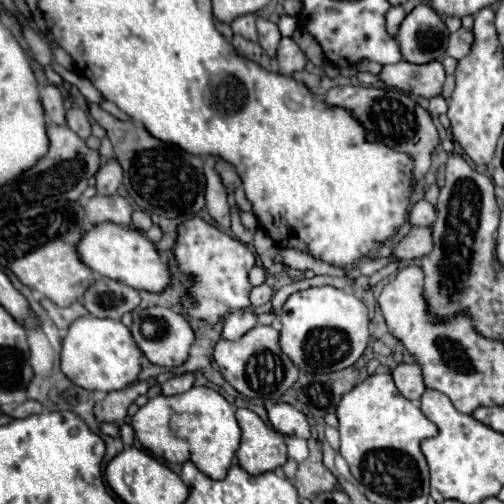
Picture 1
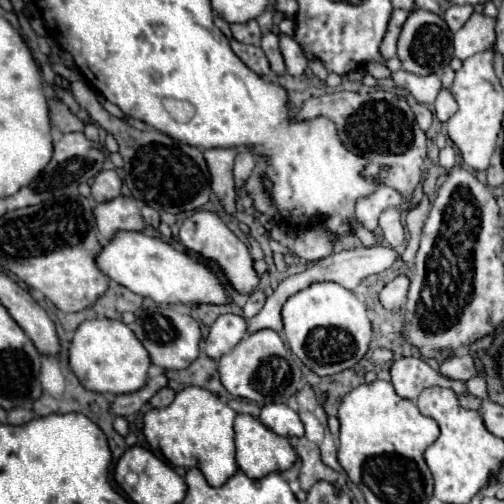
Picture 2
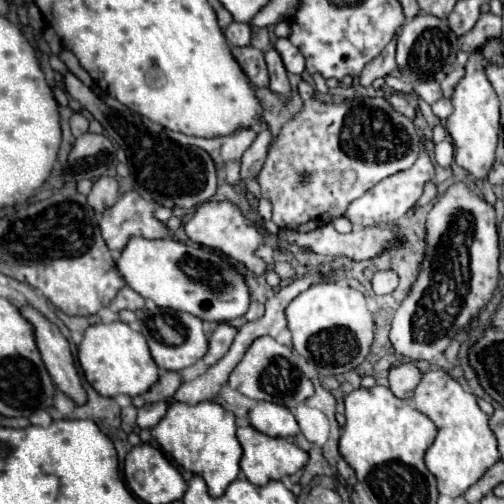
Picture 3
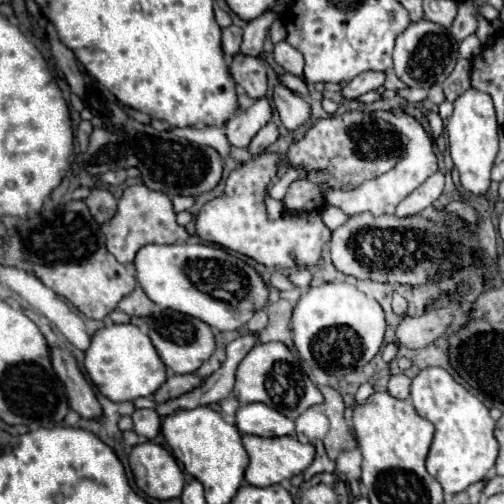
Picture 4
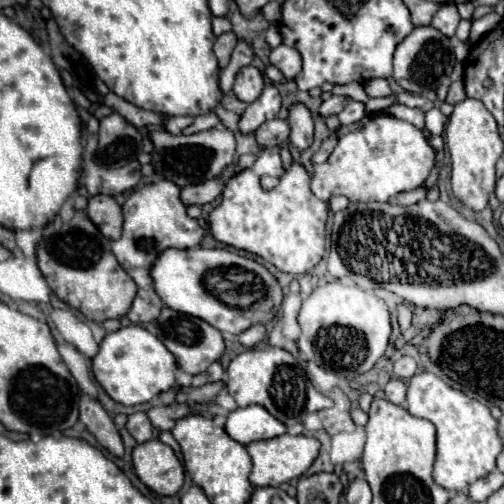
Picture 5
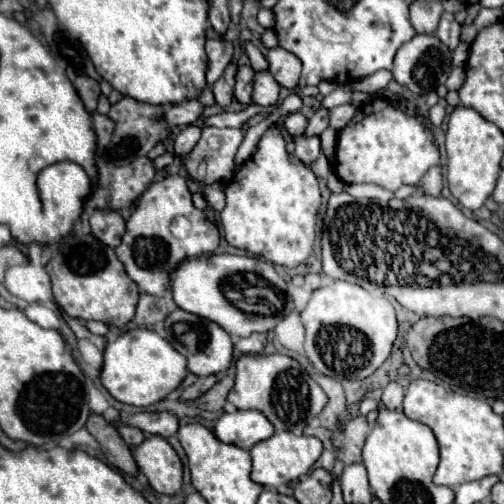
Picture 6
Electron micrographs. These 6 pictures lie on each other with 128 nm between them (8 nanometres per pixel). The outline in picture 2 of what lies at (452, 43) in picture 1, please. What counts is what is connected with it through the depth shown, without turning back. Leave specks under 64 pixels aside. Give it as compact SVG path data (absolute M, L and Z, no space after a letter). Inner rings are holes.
M472 14L468 22L454 34L454 56L466 60L494 46L494 18Z

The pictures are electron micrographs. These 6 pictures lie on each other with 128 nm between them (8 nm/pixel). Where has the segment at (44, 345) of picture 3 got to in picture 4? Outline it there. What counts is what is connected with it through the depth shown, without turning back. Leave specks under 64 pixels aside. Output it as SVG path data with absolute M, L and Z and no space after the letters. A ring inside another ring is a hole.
M50 346L50 362L54 374L62 380L70 408L76 410L82 418L98 418L102 414L100 404L96 402L94 390L88 386L84 374L80 372L76 358L58 346Z

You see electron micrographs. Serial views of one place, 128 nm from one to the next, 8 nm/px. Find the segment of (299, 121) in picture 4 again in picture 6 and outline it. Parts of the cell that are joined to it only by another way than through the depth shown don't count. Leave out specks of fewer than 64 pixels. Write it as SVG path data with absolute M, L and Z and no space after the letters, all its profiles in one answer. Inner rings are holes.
M294 136L294 154L304 162L304 164L310 164L312 160L318 158L320 154L320 138L318 136Z

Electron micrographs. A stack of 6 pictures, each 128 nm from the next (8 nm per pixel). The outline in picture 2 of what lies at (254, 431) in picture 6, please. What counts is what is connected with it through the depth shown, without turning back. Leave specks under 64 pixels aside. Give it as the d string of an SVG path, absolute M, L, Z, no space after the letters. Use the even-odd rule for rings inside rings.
M266 404L260 412L260 422L280 436L304 436L304 424L298 412L286 404Z

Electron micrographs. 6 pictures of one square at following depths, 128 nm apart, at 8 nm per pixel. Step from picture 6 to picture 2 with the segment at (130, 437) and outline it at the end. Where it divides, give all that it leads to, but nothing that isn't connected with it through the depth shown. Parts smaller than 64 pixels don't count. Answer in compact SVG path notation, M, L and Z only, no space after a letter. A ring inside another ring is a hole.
M166 386L166 388L162 388L160 392L156 392L150 398L150 404L152 404L152 408L164 408L164 406L168 406L174 400L174 396L176 396L176 392Z

